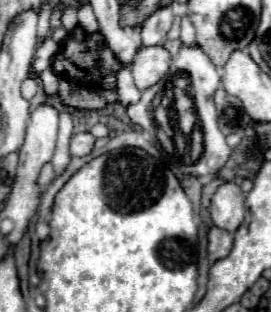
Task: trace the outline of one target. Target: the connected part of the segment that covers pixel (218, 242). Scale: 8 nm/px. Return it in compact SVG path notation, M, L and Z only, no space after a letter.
M212 226L208 232L208 260L216 262L220 258L226 258L232 250L232 244L234 244L234 236L230 232Z

